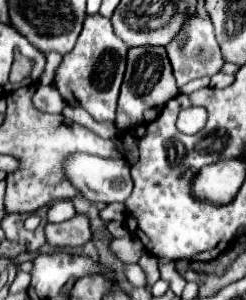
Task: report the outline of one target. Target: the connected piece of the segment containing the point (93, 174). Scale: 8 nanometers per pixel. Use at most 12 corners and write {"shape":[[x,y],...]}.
{"shape":[[65,158],[65,176],[89,202],[133,192],[123,158]]}

